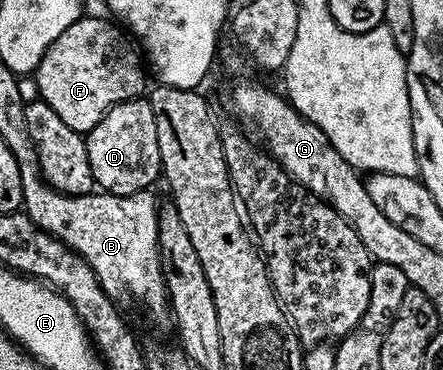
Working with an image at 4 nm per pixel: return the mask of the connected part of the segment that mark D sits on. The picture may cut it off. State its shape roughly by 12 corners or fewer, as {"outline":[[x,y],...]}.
{"outline":[[149,100],[85,134],[99,190],[127,197],[162,173]]}

